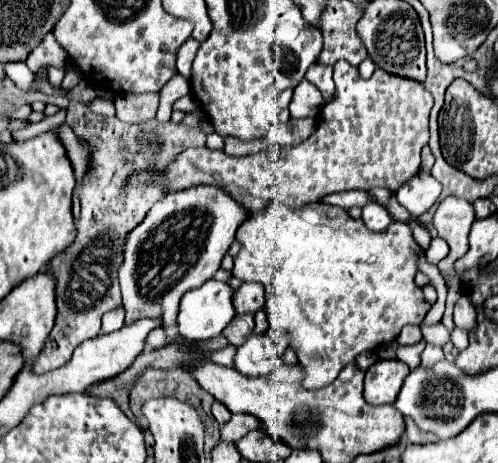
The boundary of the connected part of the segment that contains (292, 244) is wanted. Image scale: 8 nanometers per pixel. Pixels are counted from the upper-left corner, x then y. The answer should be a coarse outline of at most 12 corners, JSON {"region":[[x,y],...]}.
{"region":[[324,202],[236,232],[304,388],[420,324],[418,244]]}

